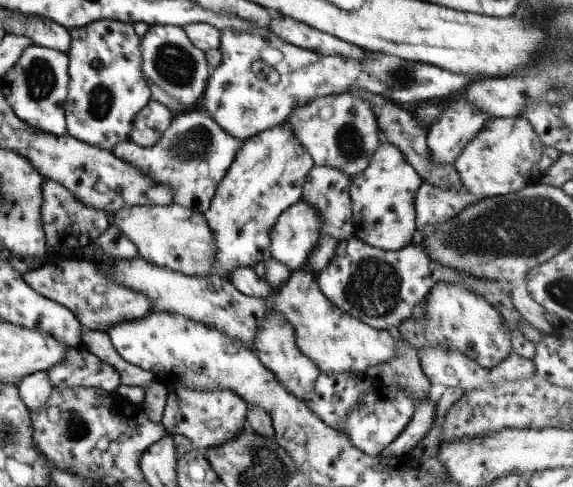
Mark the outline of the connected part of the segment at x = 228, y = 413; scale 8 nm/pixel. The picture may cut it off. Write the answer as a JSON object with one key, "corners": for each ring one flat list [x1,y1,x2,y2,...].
{"corners":[[167,379,170,399,162,412,161,423,168,433,176,439,186,440,196,450,199,458,207,448,221,446,237,435,246,421,247,404,231,391,195,391,186,389,182,381]]}

